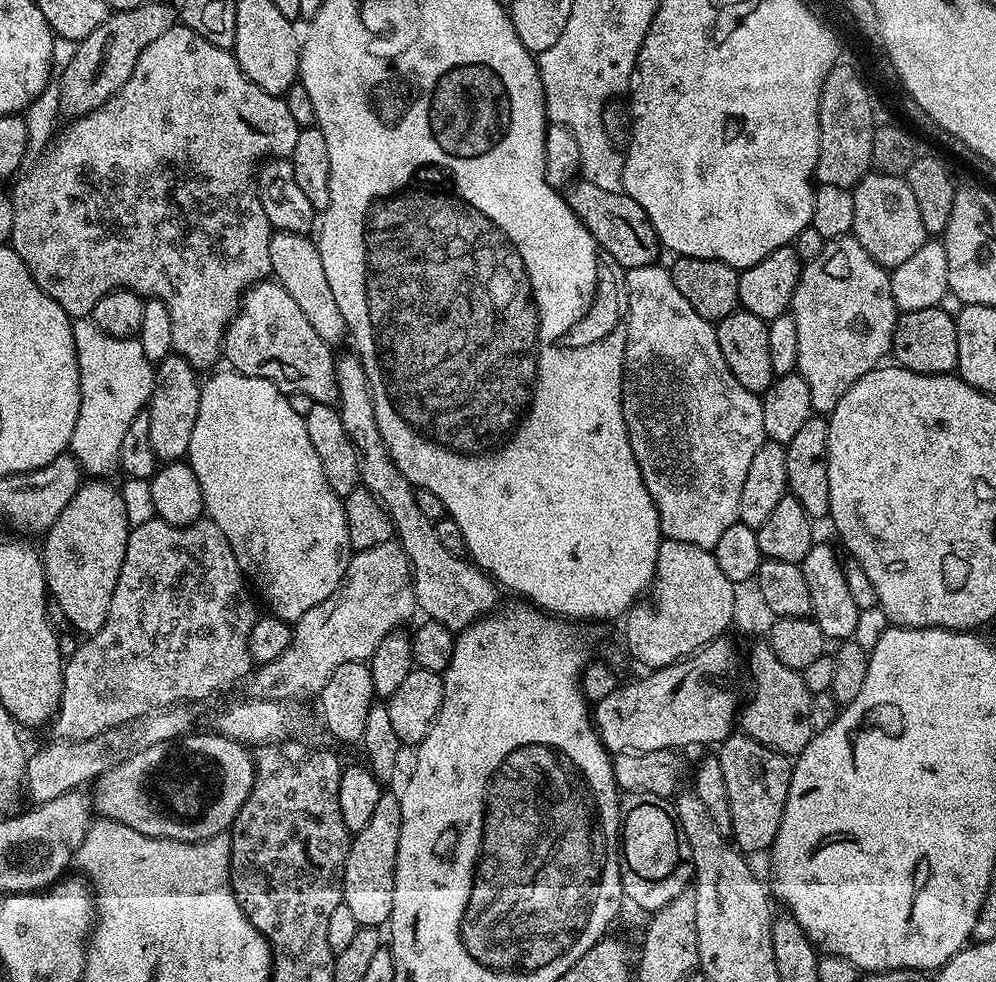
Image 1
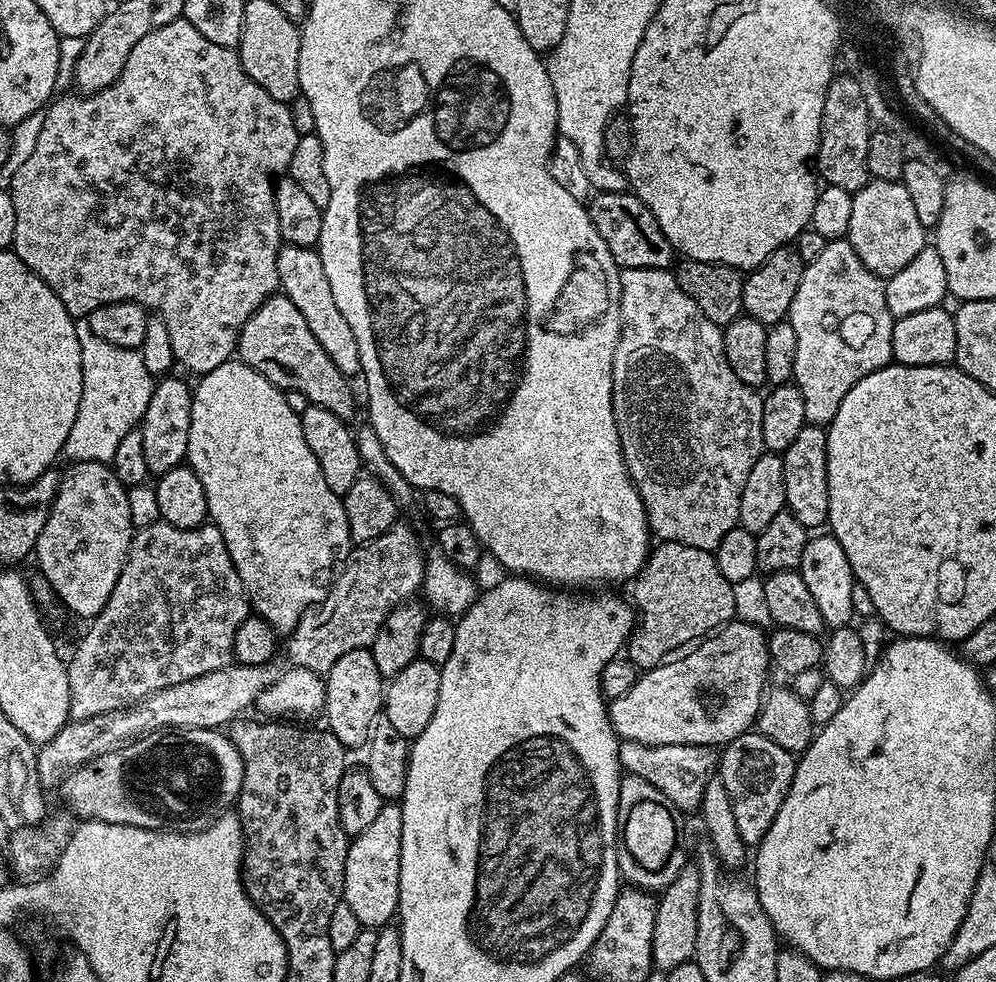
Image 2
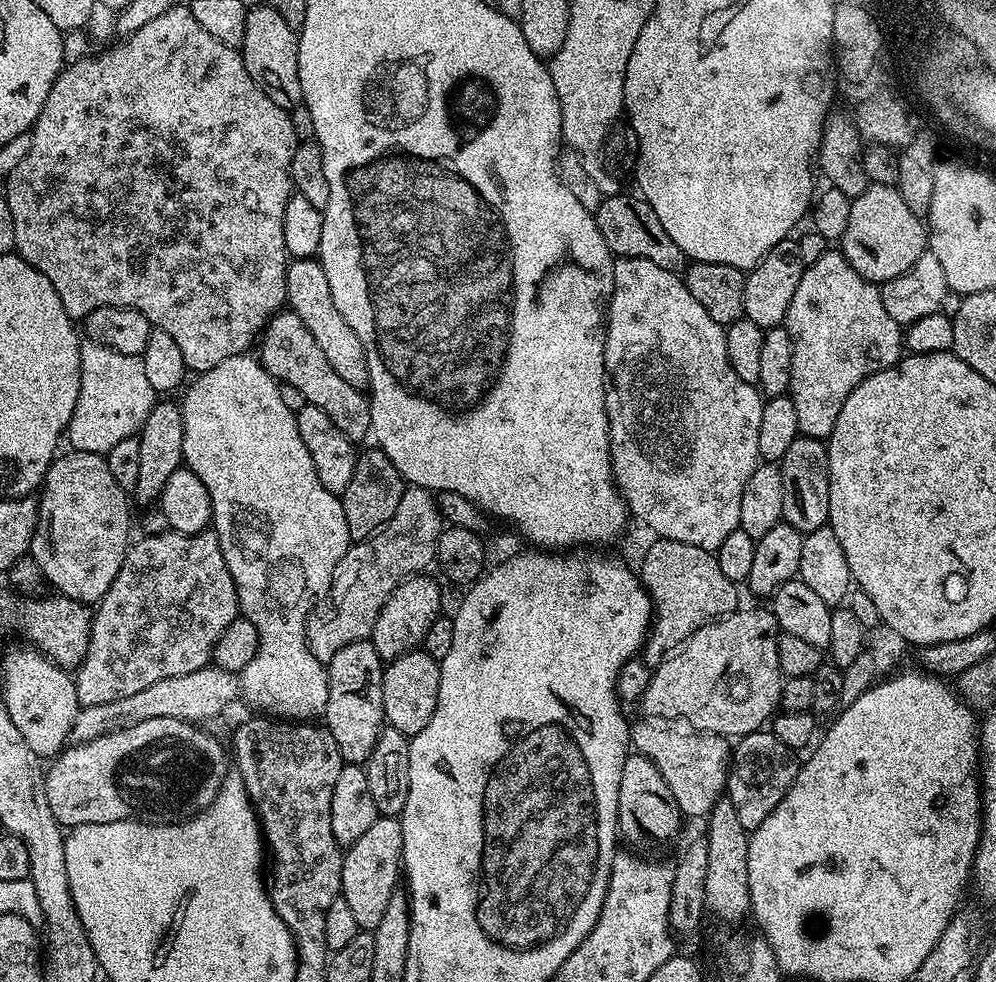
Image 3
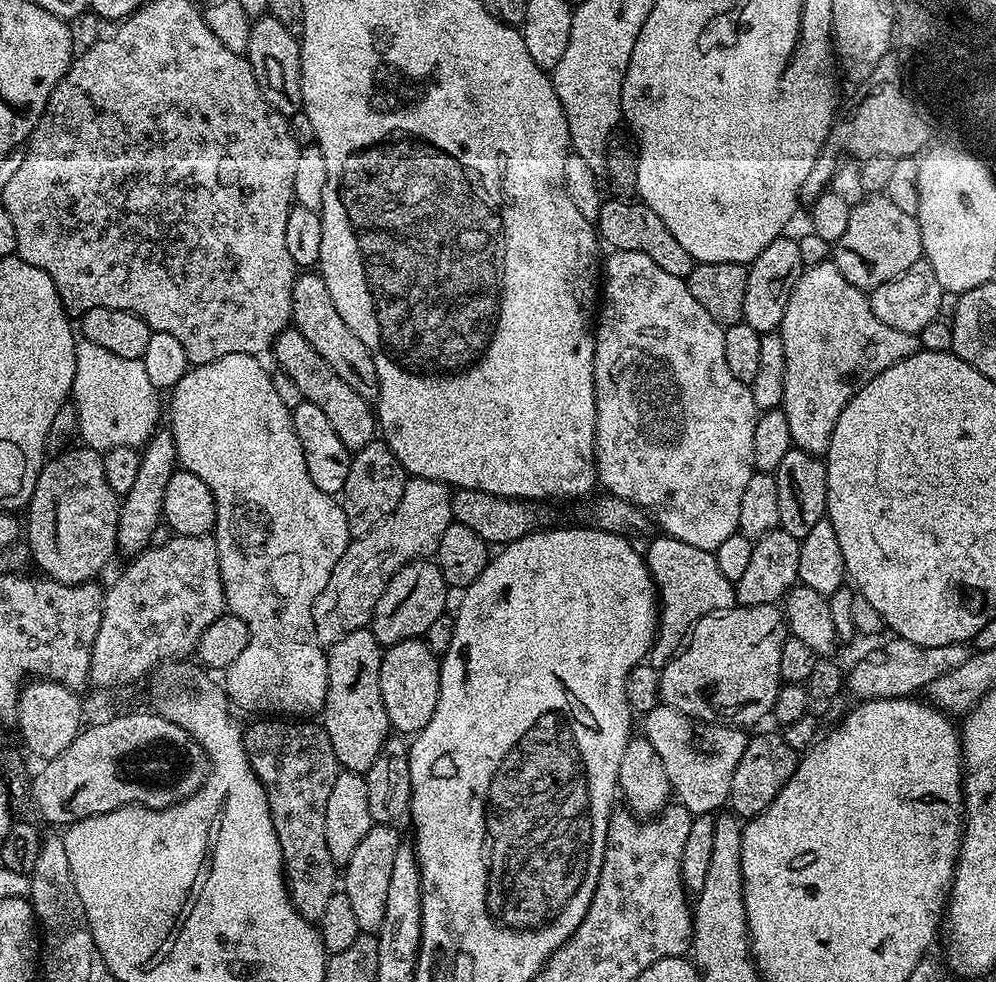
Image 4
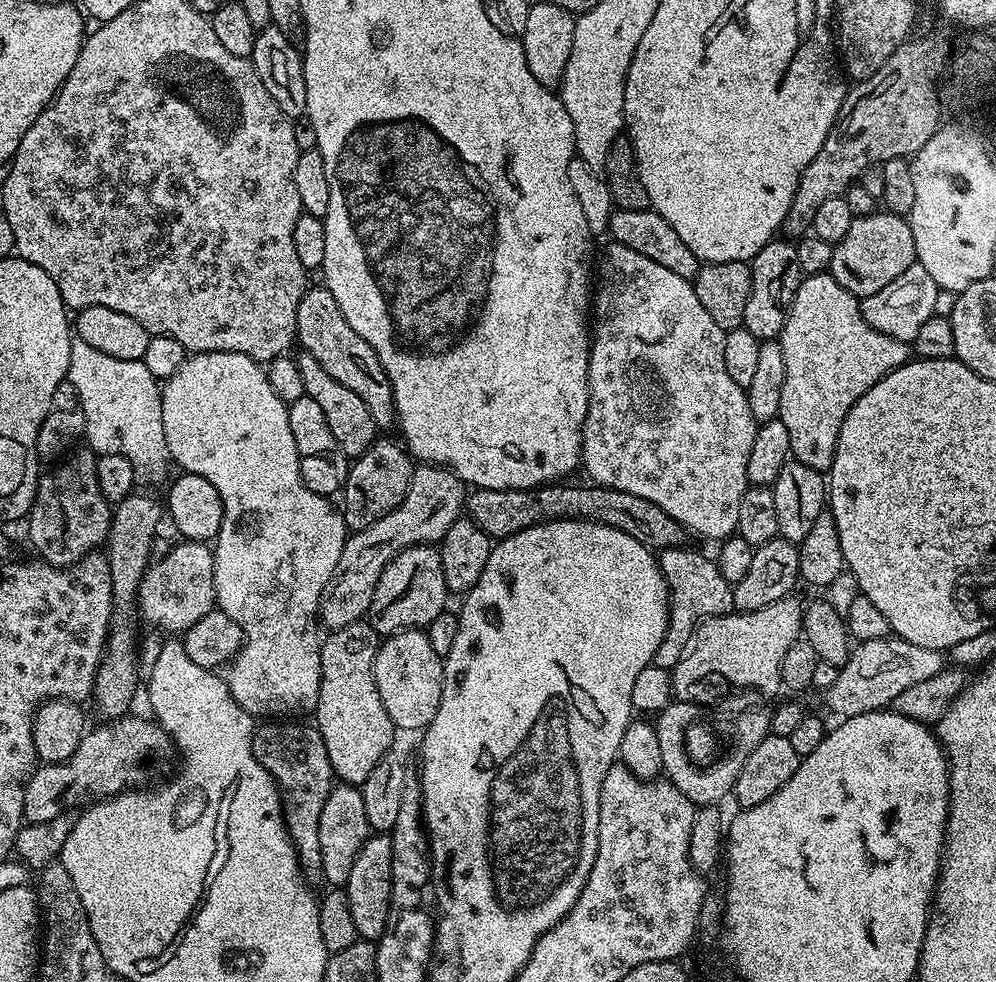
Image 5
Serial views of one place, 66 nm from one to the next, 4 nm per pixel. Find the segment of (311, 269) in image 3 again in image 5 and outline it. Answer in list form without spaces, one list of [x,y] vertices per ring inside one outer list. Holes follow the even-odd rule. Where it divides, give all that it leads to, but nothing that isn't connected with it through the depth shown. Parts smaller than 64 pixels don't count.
[[[326,286],[320,288],[305,287],[302,302],[298,302],[298,322],[296,323],[296,338],[307,355],[318,358],[318,363],[326,369],[330,378],[342,382],[366,402],[366,410],[370,410],[370,418],[374,418],[377,429],[393,427],[396,424],[396,403],[392,393],[392,383],[382,370],[382,362],[378,362],[378,354],[370,350],[370,342],[366,338],[358,338],[354,334],[354,326],[346,322],[342,310],[334,302],[330,290]]]

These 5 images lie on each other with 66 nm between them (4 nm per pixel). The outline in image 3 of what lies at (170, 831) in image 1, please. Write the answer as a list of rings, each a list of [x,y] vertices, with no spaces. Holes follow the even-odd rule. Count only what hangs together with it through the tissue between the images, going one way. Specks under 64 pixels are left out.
[[[146,718],[146,722],[117,728],[85,744],[73,743],[49,763],[52,765],[47,765],[44,773],[50,814],[54,814],[61,826],[71,830],[83,824],[131,820],[137,814],[149,822],[179,822],[205,812],[216,801],[224,779],[230,775],[230,756],[225,745],[223,748],[200,728],[203,727],[178,718]]]

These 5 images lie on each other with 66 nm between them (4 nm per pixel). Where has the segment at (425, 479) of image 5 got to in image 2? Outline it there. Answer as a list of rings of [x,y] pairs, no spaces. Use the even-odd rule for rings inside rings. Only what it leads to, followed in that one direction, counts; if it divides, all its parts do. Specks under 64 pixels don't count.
[[[397,522],[386,534],[374,538],[369,544],[353,547],[351,554],[339,569],[338,575],[328,597],[314,608],[307,608],[298,622],[298,626],[287,637],[288,656],[297,668],[308,668],[317,674],[326,674],[342,654],[350,654],[350,650],[359,648],[371,649],[378,630],[384,628],[386,618],[398,605],[411,601],[412,596],[421,591],[424,583],[425,549],[420,549],[420,540],[416,532],[408,524]]]

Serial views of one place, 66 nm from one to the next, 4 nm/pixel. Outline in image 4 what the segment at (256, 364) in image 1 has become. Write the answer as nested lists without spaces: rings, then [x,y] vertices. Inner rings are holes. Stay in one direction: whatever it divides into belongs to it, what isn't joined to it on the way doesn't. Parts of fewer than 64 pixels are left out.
[[[294,326],[285,328],[282,334],[278,334],[274,345],[274,353],[279,371],[290,374],[294,378],[298,390],[302,390],[307,403],[318,406],[322,414],[326,414],[330,426],[334,426],[334,434],[342,438],[342,442],[348,447],[349,452],[355,454],[358,450],[365,448],[369,442],[377,439],[378,421],[373,405],[358,390],[346,386],[338,374],[334,374],[334,369],[326,363],[326,358],[306,342],[306,338]]]

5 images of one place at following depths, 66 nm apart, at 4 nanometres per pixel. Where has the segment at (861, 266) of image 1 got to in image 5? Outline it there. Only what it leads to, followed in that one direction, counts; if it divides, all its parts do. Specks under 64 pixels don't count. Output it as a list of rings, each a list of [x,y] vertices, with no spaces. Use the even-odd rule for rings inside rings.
[[[828,272],[801,279],[778,339],[782,358],[786,358],[786,382],[782,382],[778,419],[790,433],[791,459],[810,466],[810,470],[827,473],[834,462],[838,430],[842,430],[850,406],[874,382],[908,363],[909,341],[874,330],[862,314],[860,300],[838,286]]]

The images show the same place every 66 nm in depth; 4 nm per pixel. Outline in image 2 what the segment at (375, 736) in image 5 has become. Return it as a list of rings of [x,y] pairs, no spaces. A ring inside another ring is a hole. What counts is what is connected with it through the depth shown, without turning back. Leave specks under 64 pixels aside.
[[[359,648],[350,650],[350,654],[342,654],[342,658],[330,666],[324,680],[323,715],[328,716],[327,731],[332,732],[345,749],[363,749],[368,742],[371,722],[382,712],[385,691],[385,677],[380,675],[378,666],[374,666],[374,658],[369,649]]]

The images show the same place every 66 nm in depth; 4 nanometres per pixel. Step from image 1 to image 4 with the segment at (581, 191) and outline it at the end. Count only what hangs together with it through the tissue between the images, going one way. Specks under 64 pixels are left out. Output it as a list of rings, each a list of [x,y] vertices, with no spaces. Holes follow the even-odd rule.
[[[608,198],[600,207],[600,216],[594,221],[598,236],[609,249],[638,250],[638,254],[646,254],[646,258],[654,258],[662,270],[674,274],[674,278],[686,278],[692,272],[694,263],[690,250],[679,244],[678,238],[666,230],[666,222],[654,214],[643,202],[635,202],[628,198]]]

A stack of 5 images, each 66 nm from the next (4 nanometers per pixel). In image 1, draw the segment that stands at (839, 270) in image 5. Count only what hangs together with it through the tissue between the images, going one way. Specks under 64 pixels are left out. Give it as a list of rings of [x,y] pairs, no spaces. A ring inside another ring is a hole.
[[[871,171],[856,183],[851,189],[854,198],[854,222],[852,223],[851,235],[856,237],[856,241],[878,262],[883,268],[889,270],[902,266],[906,258],[911,256],[924,245],[924,241],[929,239],[929,234],[922,226],[922,217],[918,215],[918,201],[914,198],[914,190],[910,190],[907,179],[903,176],[891,176],[885,172]]]

